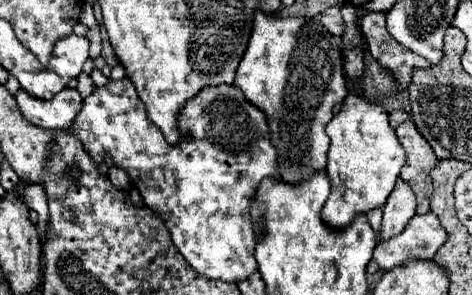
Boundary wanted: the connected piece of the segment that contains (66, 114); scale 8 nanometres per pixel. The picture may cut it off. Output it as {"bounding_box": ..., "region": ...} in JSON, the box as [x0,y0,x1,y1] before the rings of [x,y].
{"bounding_box":[16,88,82,130],"region":[[[64,88],[52,100],[44,102],[44,100],[38,100],[38,98],[26,94],[24,90],[18,90],[16,102],[32,124],[36,124],[40,128],[70,130],[74,126],[76,114],[80,112],[82,96],[72,88]]]}

